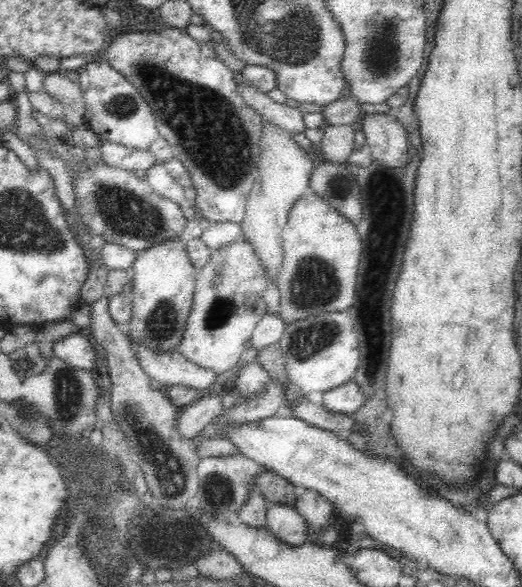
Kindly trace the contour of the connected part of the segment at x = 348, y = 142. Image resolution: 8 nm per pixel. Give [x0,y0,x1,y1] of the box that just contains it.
[321,125,354,166]

